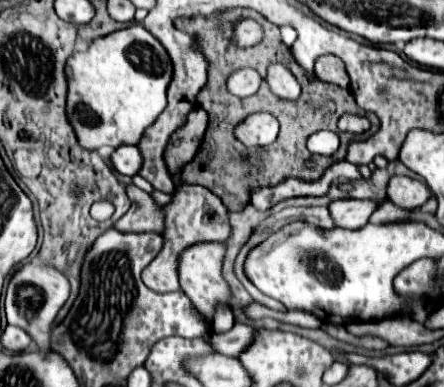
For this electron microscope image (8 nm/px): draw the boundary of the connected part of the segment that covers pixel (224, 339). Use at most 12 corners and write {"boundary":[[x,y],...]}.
{"boundary":[[250,325],[226,333],[206,333],[216,353],[238,357],[254,339]]}

